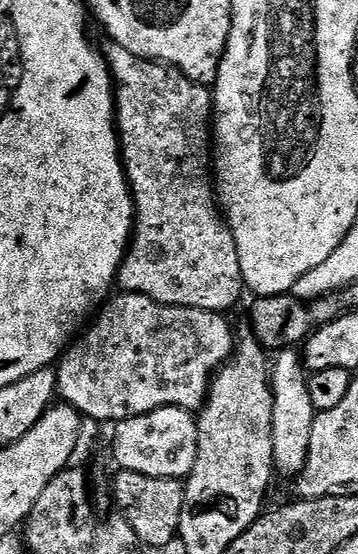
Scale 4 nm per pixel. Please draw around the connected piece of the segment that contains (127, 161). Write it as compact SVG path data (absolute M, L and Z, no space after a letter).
M111 42L105 43L102 51L104 60L108 64L108 69L112 72L112 83L116 94L116 130L120 134L120 155L124 161L124 173L128 176L128 187L132 189L132 203L136 206L136 218L132 230L132 239L128 246L128 251L124 253L124 260L120 263L120 275L118 284L124 292L133 292L134 294L142 294L146 298L154 298L154 302L165 304L166 306L178 306L179 308L193 308L194 310L206 310L207 312L219 312L221 314L231 313L231 308L240 300L240 295L245 295L246 289L244 279L242 278L242 266L238 262L238 246L234 242L234 234L228 229L228 222L222 215L222 209L218 203L216 189L214 187L214 96L211 91L203 84L196 84L190 78L186 78L186 74L182 74L176 68L171 68L168 64L162 64L158 60L147 60L141 56L130 54L130 50L126 50L122 46Z

